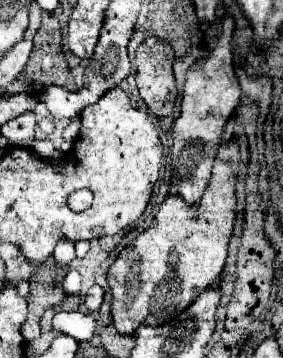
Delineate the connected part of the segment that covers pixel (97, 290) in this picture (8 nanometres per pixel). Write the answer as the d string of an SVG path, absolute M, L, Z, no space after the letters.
M94 285L94 287L88 289L88 293L86 293L86 297L84 297L84 307L86 307L90 313L92 313L92 311L98 311L100 305L102 305L102 299L104 299L102 287Z

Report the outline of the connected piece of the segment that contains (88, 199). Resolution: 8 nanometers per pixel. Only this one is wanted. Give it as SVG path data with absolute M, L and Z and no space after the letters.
M80 189L80 191L74 191L70 197L68 197L68 205L74 209L74 211L84 211L92 205L92 191L88 189Z

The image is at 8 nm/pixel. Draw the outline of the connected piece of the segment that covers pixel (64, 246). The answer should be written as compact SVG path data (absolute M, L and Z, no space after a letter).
M62 241L62 243L56 245L56 249L54 249L56 267L66 267L74 257L76 257L76 253L74 253L74 245L72 245L72 243Z

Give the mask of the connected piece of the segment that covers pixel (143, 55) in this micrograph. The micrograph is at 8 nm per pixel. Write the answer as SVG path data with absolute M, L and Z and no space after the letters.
M156 37L144 39L136 49L136 87L156 117L172 115L176 103L176 81L172 73L174 51Z

